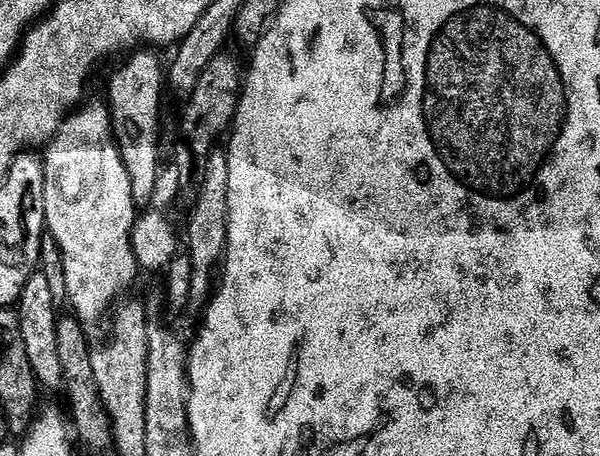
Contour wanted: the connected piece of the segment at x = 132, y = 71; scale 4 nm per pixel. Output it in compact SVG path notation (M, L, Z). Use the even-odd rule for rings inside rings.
M145 47L130 52L122 60L126 61L118 67L117 74L110 79L107 96L109 114L113 117L113 137L127 167L127 175L131 175L131 195L138 207L152 206L149 204L157 193L157 164L161 161L161 92L165 93L167 89L167 73L163 65L161 69L161 61L153 53L156 52Z

